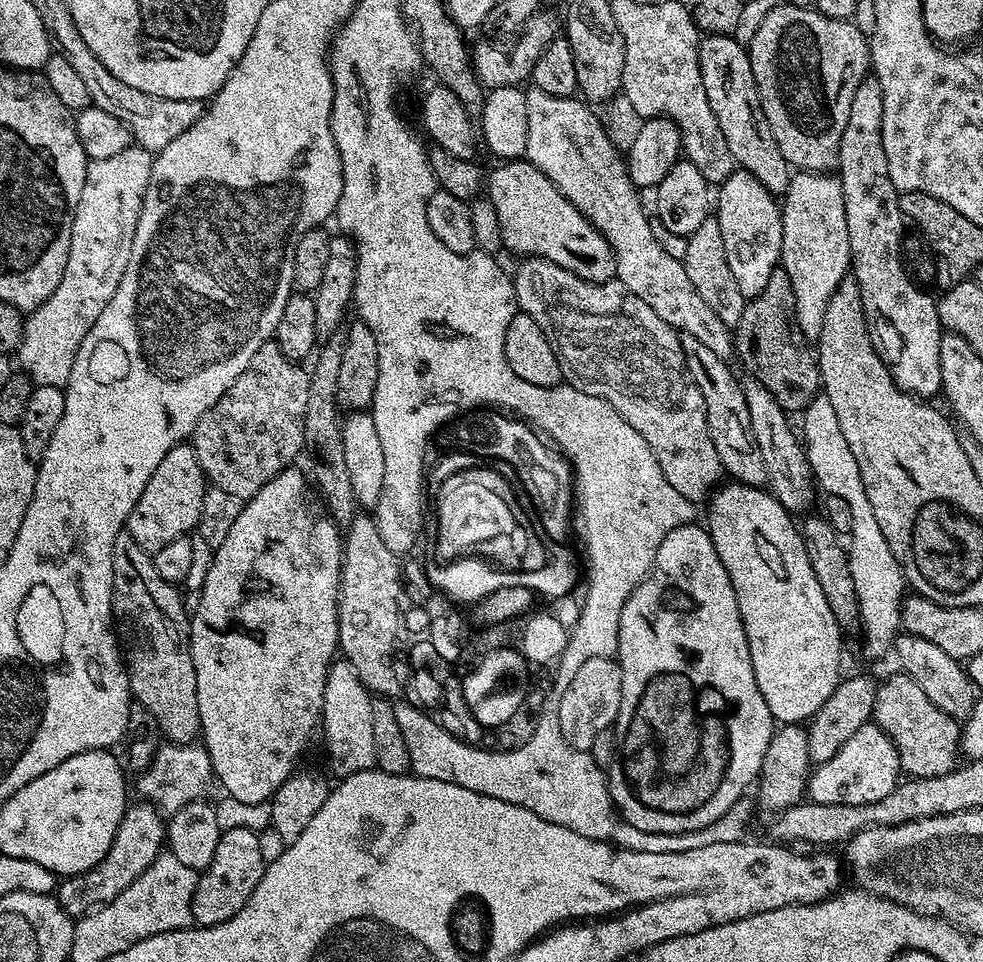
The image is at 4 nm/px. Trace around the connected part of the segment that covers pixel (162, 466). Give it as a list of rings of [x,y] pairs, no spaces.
[[[191,443],[175,444],[166,458],[158,462],[158,470],[150,474],[142,498],[134,502],[134,510],[130,510],[128,515],[127,532],[149,554],[162,550],[162,546],[174,542],[174,538],[189,535],[200,523],[205,487],[206,477]]]

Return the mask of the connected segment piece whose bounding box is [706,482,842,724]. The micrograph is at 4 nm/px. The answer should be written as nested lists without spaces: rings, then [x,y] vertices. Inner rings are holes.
[[[728,482],[717,487],[711,493],[708,504],[708,521],[706,527],[710,538],[714,542],[714,550],[718,558],[726,566],[730,574],[730,582],[734,586],[734,594],[738,598],[738,610],[742,614],[742,622],[746,630],[746,638],[750,646],[750,662],[754,666],[754,678],[758,682],[758,690],[762,690],[762,698],[770,710],[773,721],[780,724],[800,724],[811,720],[813,714],[834,694],[834,690],[839,686],[842,673],[840,673],[840,635],[842,629],[839,622],[834,618],[834,610],[830,610],[830,602],[826,602],[826,594],[822,594],[822,586],[818,586],[818,578],[814,578],[814,570],[810,570],[810,558],[806,558],[806,546],[800,537],[800,529],[793,513],[782,507],[771,491],[764,488],[755,488],[749,484],[739,482]]]

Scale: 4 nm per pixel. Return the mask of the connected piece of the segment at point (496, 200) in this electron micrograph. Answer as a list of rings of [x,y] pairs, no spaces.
[[[524,158],[509,160],[499,166],[501,168],[494,169],[489,180],[487,177],[486,196],[491,200],[494,210],[498,210],[500,239],[505,249],[525,252],[523,255],[528,258],[540,256],[543,260],[554,262],[595,284],[605,284],[607,280],[616,279],[616,259],[606,238],[557,190],[554,182],[550,182],[546,174],[542,174],[542,170],[538,170]]]

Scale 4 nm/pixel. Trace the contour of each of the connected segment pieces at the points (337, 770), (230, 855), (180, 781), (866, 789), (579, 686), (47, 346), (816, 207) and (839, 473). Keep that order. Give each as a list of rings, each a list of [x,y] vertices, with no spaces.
[[[337,659],[328,669],[324,706],[322,709],[322,732],[328,743],[328,764],[336,778],[367,772],[375,765],[373,693],[358,678],[358,670],[349,660]]]
[[[245,828],[221,831],[218,846],[214,846],[214,858],[210,858],[210,866],[199,873],[196,881],[192,899],[193,921],[200,926],[214,926],[226,922],[226,918],[234,918],[234,914],[246,906],[250,894],[254,894],[265,867],[257,833]]]
[[[200,742],[191,744],[161,743],[150,766],[143,769],[137,776],[140,776],[136,780],[136,788],[141,792],[139,795],[164,814],[174,813],[190,802],[205,799],[209,795],[208,787],[214,784],[210,754]]]
[[[869,722],[860,727],[853,736],[830,758],[830,762],[815,765],[808,777],[807,799],[814,804],[873,804],[895,790],[902,779],[900,755],[894,742],[876,723]]]
[[[608,654],[582,662],[570,686],[566,686],[566,694],[562,694],[562,702],[558,706],[558,726],[562,726],[562,738],[566,738],[571,748],[591,749],[594,738],[602,734],[602,730],[615,725],[621,702],[622,674],[619,663]]]
[[[133,146],[122,150],[120,154],[111,155],[110,158],[88,161],[82,198],[78,198],[72,223],[70,258],[66,258],[62,282],[58,282],[58,290],[54,290],[54,294],[50,294],[50,298],[46,298],[42,306],[27,313],[24,320],[24,335],[18,349],[21,364],[19,367],[24,375],[31,378],[33,385],[59,388],[67,385],[74,358],[82,346],[82,338],[90,334],[90,326],[98,322],[98,314],[102,314],[102,310],[106,310],[106,302],[114,298],[114,290],[118,290],[118,282],[122,282],[122,274],[126,274],[126,262],[130,262],[130,250],[134,246],[134,234],[138,230],[138,218],[142,214],[153,159],[153,153],[147,152],[145,148]]]
[[[797,171],[788,184],[788,189],[782,193],[782,250],[780,251],[780,264],[790,274],[790,286],[794,286],[794,306],[796,307],[796,324],[800,327],[800,333],[804,335],[805,340],[815,342],[820,336],[822,330],[822,318],[826,318],[826,306],[838,288],[838,282],[842,282],[844,276],[849,275],[852,255],[850,254],[850,234],[846,230],[846,206],[844,205],[844,191],[840,185],[839,179],[835,175],[822,172],[802,172]]]
[[[818,394],[803,409],[804,432],[802,431],[802,447],[808,455],[815,483],[824,487],[827,494],[838,494],[850,506],[852,530],[850,543],[847,545],[850,562],[850,578],[854,580],[854,594],[860,607],[859,627],[864,627],[864,652],[868,656],[889,655],[900,629],[900,595],[906,592],[906,581],[900,564],[890,554],[890,546],[886,546],[886,538],[882,538],[882,530],[874,518],[874,510],[870,510],[870,502],[866,498],[866,490],[862,486],[862,478],[858,474],[858,462],[854,462],[854,454],[850,454],[850,446],[846,446],[846,438],[842,438],[842,426],[838,426],[838,414],[834,414],[834,406],[830,398]]]

